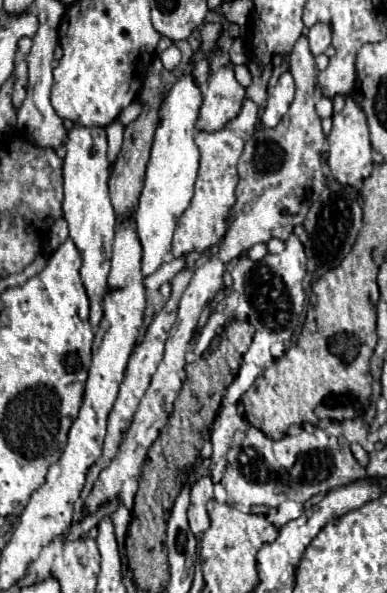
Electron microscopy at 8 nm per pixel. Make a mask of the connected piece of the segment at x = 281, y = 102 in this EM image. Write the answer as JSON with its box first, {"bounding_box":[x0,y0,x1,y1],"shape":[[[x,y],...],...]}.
{"bounding_box":[260,73,295,129],"shape":[[[284,73],[278,79],[278,85],[268,95],[268,105],[260,117],[262,129],[272,129],[280,123],[282,115],[288,111],[295,95],[295,83],[291,73]]]}

